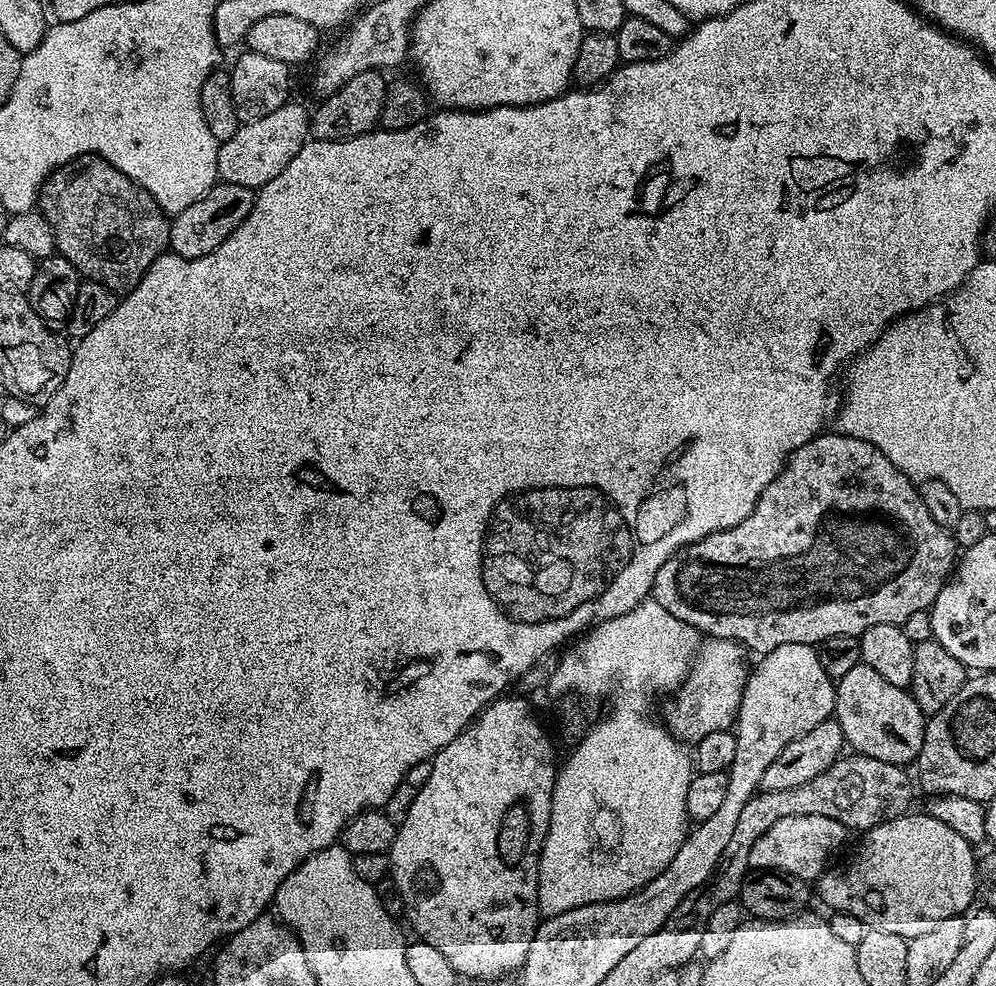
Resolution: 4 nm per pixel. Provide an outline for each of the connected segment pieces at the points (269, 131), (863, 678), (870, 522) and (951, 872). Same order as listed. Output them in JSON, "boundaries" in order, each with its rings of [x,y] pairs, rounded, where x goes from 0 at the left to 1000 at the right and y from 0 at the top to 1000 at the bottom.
{"boundaries":[[[[284,105],[275,112],[275,116],[267,116],[267,120],[259,120],[250,126],[242,125],[235,140],[221,146],[217,176],[224,186],[260,193],[267,189],[267,185],[271,185],[271,181],[279,181],[279,176],[287,172],[287,167],[291,165],[291,160],[295,160],[299,149],[295,105]]],[[[865,671],[857,675],[857,680],[845,684],[845,688],[838,691],[838,695],[837,728],[845,736],[850,758],[864,767],[882,769],[882,773],[915,776],[926,761],[930,733],[930,724],[922,716],[915,701],[890,692],[886,684],[873,680],[873,675]]],[[[831,436],[797,458],[785,478],[779,482],[777,489],[773,489],[773,493],[765,497],[765,505],[761,505],[757,517],[748,527],[741,529],[741,533],[707,544],[674,564],[663,575],[661,582],[657,582],[653,604],[661,611],[661,615],[666,615],[671,622],[677,623],[677,627],[697,635],[708,646],[737,649],[747,654],[752,662],[766,663],[790,653],[822,655],[829,647],[837,647],[837,643],[853,643],[862,647],[869,639],[873,639],[873,635],[906,635],[916,623],[935,618],[961,568],[962,553],[959,547],[954,543],[953,537],[938,529],[918,488],[906,481],[906,477],[902,477],[902,473],[898,473],[898,469],[894,469],[894,465],[890,465],[890,460],[882,456],[882,452],[873,452],[873,448],[865,448],[865,444],[853,444],[843,441],[842,437]]],[[[917,826],[899,828],[897,832],[891,832],[882,838],[870,841],[870,843],[864,847],[867,849],[864,850],[863,857],[859,860],[859,865],[857,865],[844,880],[838,880],[838,878],[832,879],[821,889],[821,898],[823,897],[821,909],[824,909],[824,911],[832,917],[832,922],[834,922],[835,925],[857,927],[857,931],[861,931],[865,934],[871,942],[890,943],[890,947],[902,947],[911,954],[918,952],[922,947],[930,947],[939,937],[946,935],[948,931],[968,929],[969,926],[977,920],[976,912],[979,914],[982,909],[980,903],[980,878],[982,868],[981,865],[976,865],[979,864],[978,858],[974,854],[970,854],[970,850],[966,850],[966,846],[961,846],[959,842],[954,842],[954,838],[950,838],[950,834],[942,834],[942,830],[931,826],[925,826],[925,828],[916,827]]]]}

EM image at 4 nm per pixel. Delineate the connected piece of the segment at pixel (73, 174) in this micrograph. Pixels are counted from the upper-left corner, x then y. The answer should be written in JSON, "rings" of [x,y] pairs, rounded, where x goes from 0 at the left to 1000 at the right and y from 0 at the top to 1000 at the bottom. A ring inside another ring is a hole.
{"rings":[[[88,160],[79,167],[60,172],[45,186],[38,204],[38,214],[53,233],[55,255],[66,261],[84,284],[101,287],[115,298],[128,298],[135,295],[139,286],[151,274],[156,264],[170,255],[170,220],[155,205],[153,198],[140,191],[122,172],[110,164],[99,160]]]}

